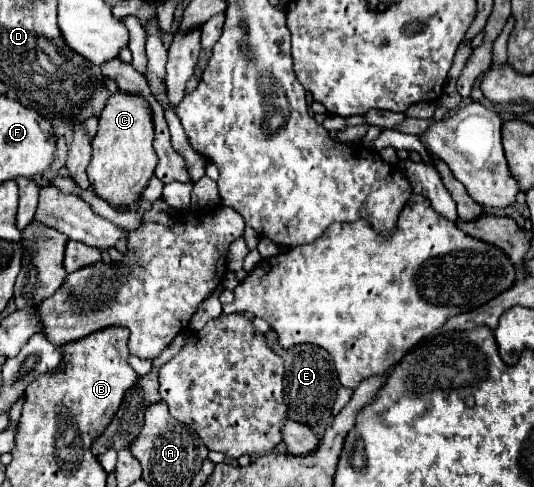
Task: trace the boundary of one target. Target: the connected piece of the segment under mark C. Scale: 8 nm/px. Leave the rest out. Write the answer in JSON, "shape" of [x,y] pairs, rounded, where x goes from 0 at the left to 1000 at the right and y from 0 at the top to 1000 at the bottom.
{"shape":[[[213,191],[187,236],[184,273],[172,285],[172,331],[165,339],[165,368],[176,396],[187,409],[202,413],[217,433],[255,421],[266,392],[277,384],[296,339],[285,290],[285,236],[277,236],[270,203],[247,203],[247,195],[240,191]]]}

